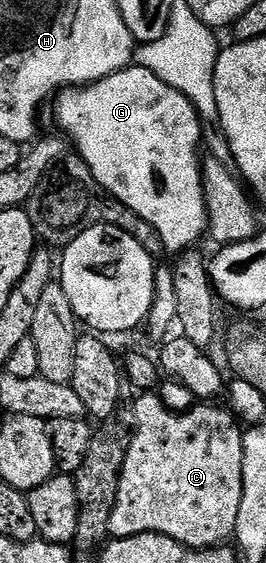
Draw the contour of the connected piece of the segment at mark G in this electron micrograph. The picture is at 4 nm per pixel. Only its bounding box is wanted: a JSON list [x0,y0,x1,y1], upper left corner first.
[55,66,208,254]

